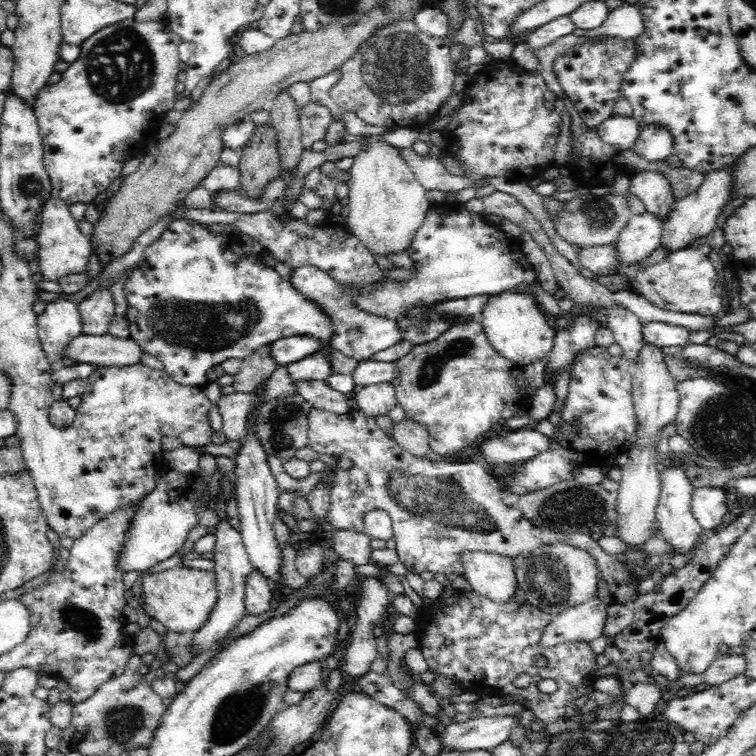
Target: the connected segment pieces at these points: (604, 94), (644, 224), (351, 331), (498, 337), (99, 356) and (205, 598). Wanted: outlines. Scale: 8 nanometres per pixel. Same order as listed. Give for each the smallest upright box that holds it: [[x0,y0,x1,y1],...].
[[554,36,637,128],[615,211,668,266],[290,266,404,362],[482,293,557,367],[62,333,144,367],[142,566,219,634]]

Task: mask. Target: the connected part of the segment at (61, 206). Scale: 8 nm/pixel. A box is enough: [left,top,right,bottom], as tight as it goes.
[37,196,92,282]

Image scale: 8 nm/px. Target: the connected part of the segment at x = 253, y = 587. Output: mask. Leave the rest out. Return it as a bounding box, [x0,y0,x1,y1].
[245,570,273,615]

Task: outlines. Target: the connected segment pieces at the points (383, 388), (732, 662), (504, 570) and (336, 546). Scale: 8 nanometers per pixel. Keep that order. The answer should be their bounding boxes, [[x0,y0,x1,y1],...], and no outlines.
[[355,382,396,416],[702,652,746,686],[460,552,519,603],[332,529,370,565]]

